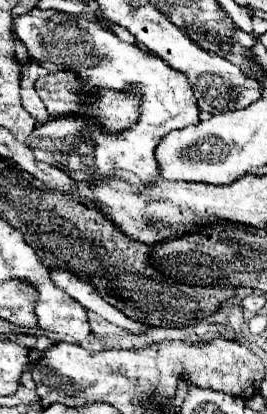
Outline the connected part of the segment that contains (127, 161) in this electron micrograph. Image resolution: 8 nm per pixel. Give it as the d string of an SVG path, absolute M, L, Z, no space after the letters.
M138 44L128 48L136 60L136 68L140 68L140 84L148 88L148 98L140 108L140 116L132 128L124 128L122 132L108 132L104 126L96 124L84 114L64 114L46 120L36 126L26 138L28 148L34 152L36 160L52 164L64 172L68 172L76 182L90 182L92 178L106 178L112 168L124 168L140 176L144 184L152 184L158 180L160 170L154 160L156 144L172 130L180 130L190 124L198 124L198 106L188 84L188 78L170 68L158 56L144 52Z

